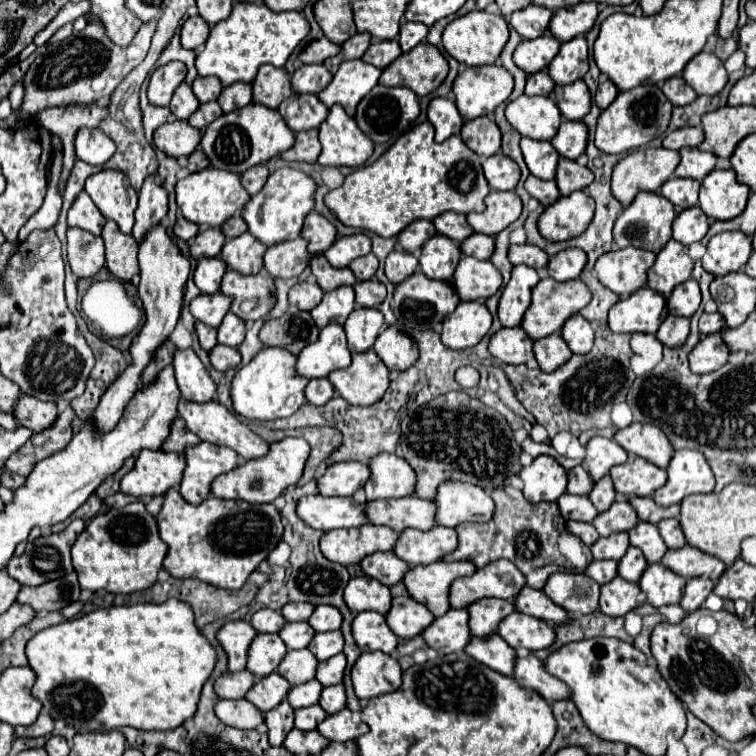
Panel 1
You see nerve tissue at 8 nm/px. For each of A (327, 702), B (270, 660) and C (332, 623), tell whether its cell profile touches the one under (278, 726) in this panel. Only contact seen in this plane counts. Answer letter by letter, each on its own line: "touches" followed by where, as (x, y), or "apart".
A: apart
B: apart
C: apart

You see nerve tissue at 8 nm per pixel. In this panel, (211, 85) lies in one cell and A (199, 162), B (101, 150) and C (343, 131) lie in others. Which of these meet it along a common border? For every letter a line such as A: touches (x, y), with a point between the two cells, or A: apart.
A: apart
B: apart
C: apart

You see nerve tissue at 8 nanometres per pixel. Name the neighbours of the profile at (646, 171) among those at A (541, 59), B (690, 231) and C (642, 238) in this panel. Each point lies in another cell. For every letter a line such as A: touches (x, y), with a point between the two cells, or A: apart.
A: apart
B: apart
C: touches (637, 193)

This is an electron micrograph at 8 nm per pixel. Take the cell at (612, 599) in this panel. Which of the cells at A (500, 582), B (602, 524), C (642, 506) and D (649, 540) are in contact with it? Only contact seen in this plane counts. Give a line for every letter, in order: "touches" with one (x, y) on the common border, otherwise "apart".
A: apart
B: apart
C: apart
D: apart

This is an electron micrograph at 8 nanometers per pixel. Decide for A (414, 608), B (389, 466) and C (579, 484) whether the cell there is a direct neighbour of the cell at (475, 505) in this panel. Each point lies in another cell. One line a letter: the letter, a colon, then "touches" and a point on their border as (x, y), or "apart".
A: apart
B: apart
C: apart

